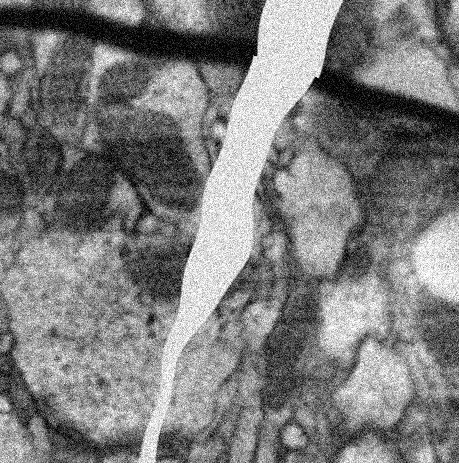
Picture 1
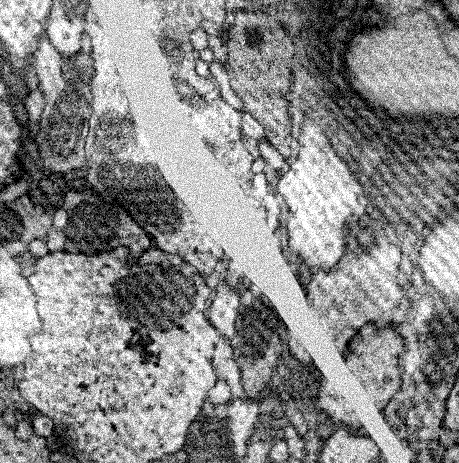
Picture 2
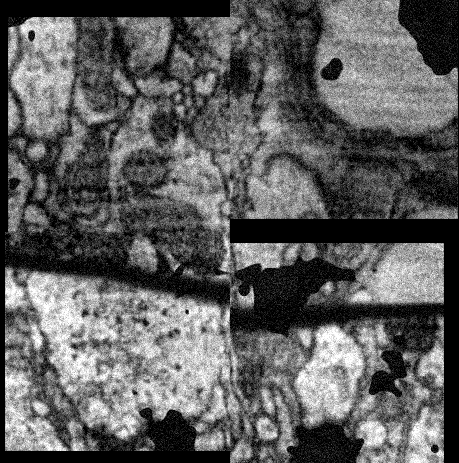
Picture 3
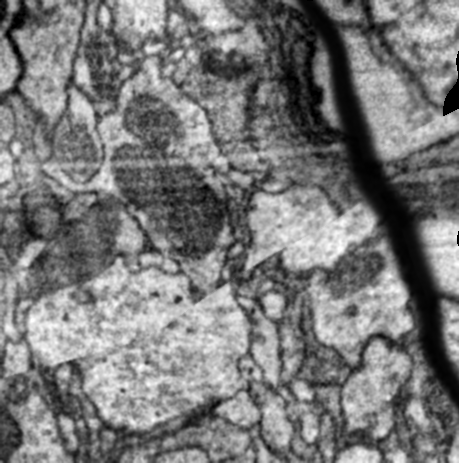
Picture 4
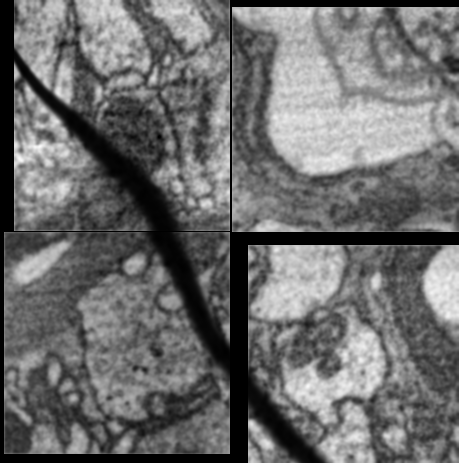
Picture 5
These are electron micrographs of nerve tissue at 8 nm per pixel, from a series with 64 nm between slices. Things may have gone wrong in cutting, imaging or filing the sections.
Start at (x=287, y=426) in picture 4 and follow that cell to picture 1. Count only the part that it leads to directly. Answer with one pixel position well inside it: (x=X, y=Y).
(x=246, y=376)

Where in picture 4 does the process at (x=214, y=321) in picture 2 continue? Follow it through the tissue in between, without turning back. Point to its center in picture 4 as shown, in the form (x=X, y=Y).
(x=266, y=351)

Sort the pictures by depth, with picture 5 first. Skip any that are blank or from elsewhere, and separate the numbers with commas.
5, 4, 3, 1, 2

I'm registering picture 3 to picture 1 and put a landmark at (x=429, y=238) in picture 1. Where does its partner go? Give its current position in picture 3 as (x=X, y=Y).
(x=392, y=262)

